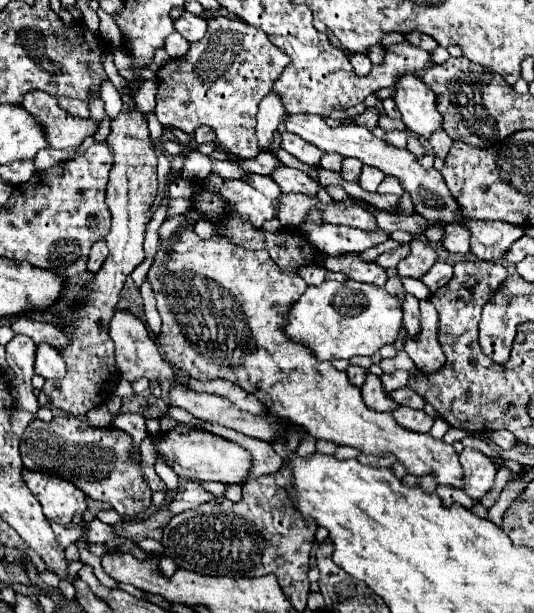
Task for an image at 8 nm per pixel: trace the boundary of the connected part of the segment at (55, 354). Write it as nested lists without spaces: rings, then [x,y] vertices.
[[[49,344],[37,346],[37,358],[35,358],[35,374],[43,376],[45,380],[63,378],[65,376],[65,360],[59,350],[51,348]]]

